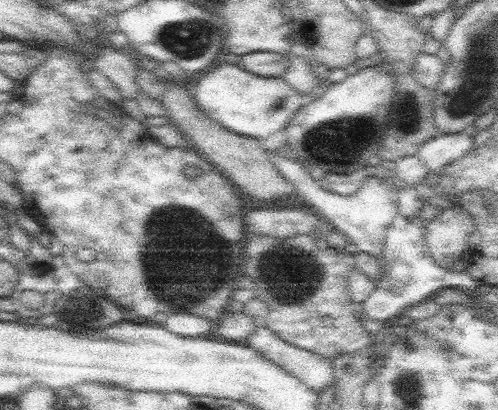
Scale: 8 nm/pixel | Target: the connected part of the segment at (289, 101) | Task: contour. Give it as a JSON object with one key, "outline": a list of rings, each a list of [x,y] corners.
{"outline":[[[222,64],[200,78],[193,96],[204,114],[220,122],[232,132],[264,140],[268,136],[286,130],[292,115],[302,108],[305,97],[294,90],[282,77],[262,78],[244,70],[239,64]]]}

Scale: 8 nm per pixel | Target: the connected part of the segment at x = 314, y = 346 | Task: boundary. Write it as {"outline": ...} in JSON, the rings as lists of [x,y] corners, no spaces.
{"outline":[[[312,232],[292,238],[272,238],[246,234],[250,242],[246,244],[244,272],[256,283],[256,297],[268,305],[268,328],[288,344],[315,352],[332,361],[342,354],[356,353],[368,347],[374,334],[360,324],[359,310],[352,302],[348,290],[348,277],[356,264],[354,255],[330,246],[325,250],[319,249],[316,244],[319,235]]]}

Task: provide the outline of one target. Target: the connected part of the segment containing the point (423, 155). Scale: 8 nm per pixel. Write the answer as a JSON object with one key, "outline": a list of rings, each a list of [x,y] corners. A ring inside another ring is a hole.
{"outline":[[[462,130],[454,134],[438,134],[420,146],[418,156],[428,166],[430,173],[439,173],[440,170],[446,168],[451,162],[459,161],[473,148],[473,131]]]}

